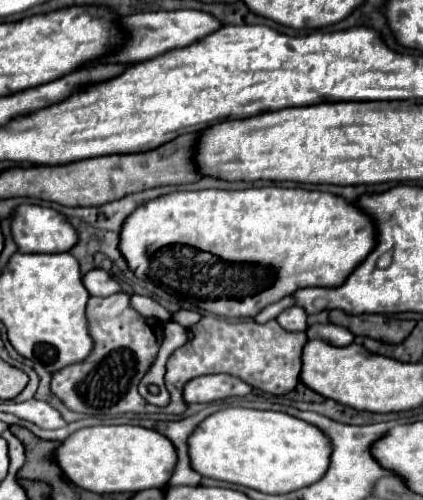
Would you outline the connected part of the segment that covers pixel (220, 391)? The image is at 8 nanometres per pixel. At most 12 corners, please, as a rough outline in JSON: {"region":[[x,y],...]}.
{"region":[[229,374],[187,382],[185,402],[247,396],[251,386]]}

